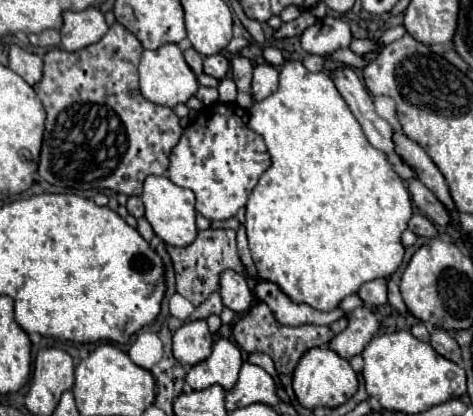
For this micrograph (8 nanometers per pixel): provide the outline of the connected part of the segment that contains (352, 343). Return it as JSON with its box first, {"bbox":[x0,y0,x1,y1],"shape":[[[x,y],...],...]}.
{"bbox":[330,307,378,359],"shape":[[[358,307],[348,317],[348,327],[330,341],[330,349],[344,359],[352,359],[378,333],[378,319],[370,307]]]}

